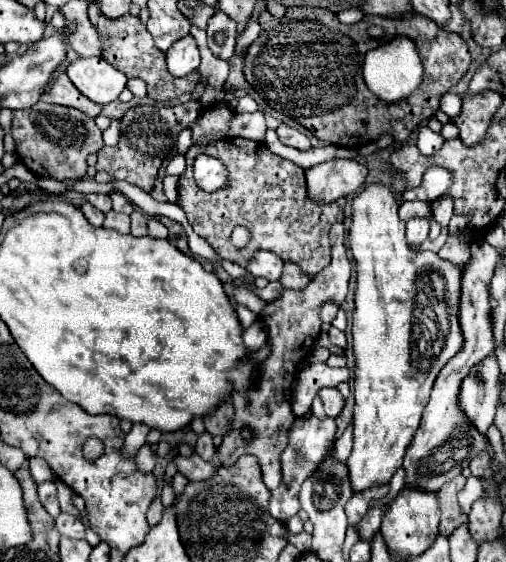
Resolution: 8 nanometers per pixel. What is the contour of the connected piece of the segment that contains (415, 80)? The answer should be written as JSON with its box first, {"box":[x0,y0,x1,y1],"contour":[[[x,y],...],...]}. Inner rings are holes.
{"box":[363,38,423,104],"contour":[[[395,38],[393,42],[381,44],[379,48],[367,52],[365,64],[363,64],[363,76],[369,90],[377,94],[383,102],[391,104],[391,102],[399,102],[411,96],[419,88],[423,80],[423,64],[421,64],[415,44],[409,38]]]}

